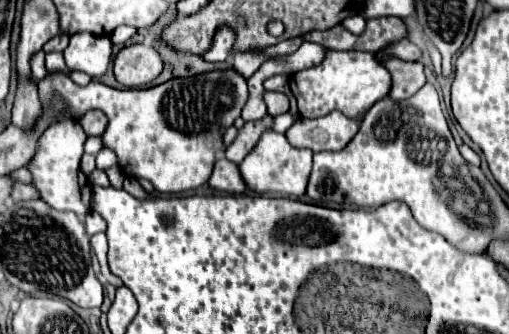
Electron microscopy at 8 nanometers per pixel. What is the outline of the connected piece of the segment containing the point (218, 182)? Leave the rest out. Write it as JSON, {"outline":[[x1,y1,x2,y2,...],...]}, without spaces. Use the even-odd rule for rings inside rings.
{"outline":[[218,159,214,163,214,171,212,171,212,177,208,183,212,189,226,191,226,193,244,193,246,191,246,183,240,177,238,165,228,159]]}

